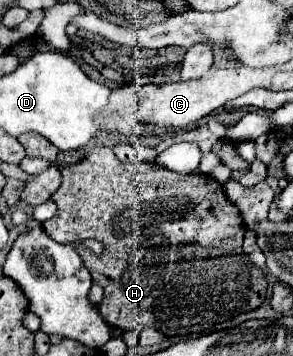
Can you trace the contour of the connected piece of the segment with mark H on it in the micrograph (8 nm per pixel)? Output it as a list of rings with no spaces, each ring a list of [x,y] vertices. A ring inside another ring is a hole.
[[[103,145],[93,147],[81,163],[61,169],[61,175],[63,175],[63,183],[57,189],[57,193],[51,197],[57,203],[57,215],[53,219],[45,221],[43,227],[55,241],[83,241],[83,239],[103,241],[105,253],[101,257],[85,255],[85,267],[89,269],[93,283],[101,285],[105,291],[103,301],[97,305],[97,311],[107,325],[117,327],[121,331],[137,331],[137,333],[143,327],[153,327],[169,339],[195,339],[195,337],[201,337],[205,333],[213,333],[215,325],[225,323],[241,313],[251,311],[251,309],[257,309],[265,301],[265,297],[267,297],[265,271],[259,269],[257,265],[253,265],[249,261],[249,257],[243,253],[243,249],[241,249],[243,235],[245,235],[243,219],[239,215],[239,209],[235,209],[235,205],[231,201],[227,201],[227,197],[223,193],[223,185],[217,183],[213,177],[209,177],[209,175],[181,175],[181,173],[169,171],[165,167],[159,167],[157,163],[141,163],[141,161],[121,163],[117,159],[117,155],[113,153],[113,149],[103,147]]]

